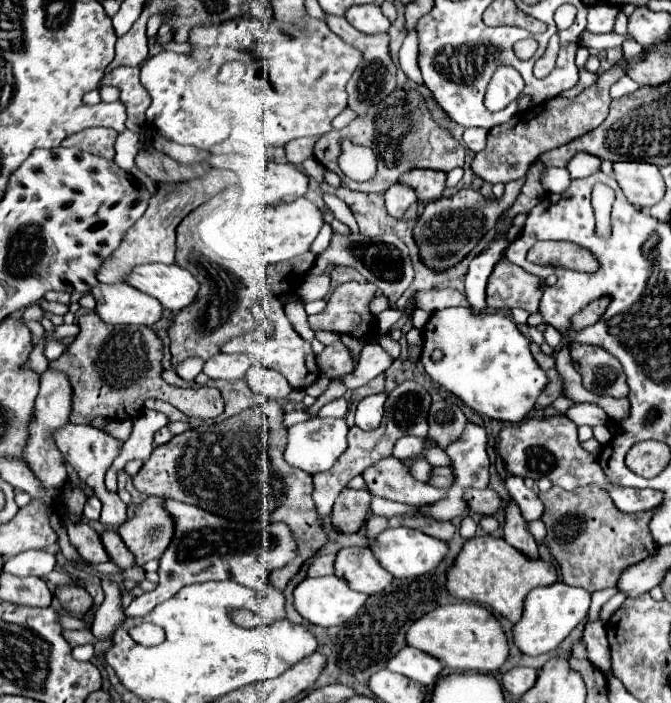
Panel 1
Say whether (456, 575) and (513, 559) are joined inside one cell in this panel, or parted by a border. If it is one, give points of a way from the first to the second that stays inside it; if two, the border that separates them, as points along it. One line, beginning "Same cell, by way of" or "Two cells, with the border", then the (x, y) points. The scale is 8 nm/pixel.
Same cell, by way of (477, 564)

